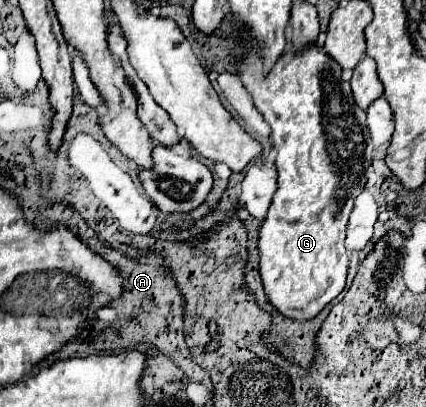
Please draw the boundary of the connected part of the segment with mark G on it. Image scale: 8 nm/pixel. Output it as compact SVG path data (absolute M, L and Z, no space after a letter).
M316 44L296 56L286 52L266 78L262 76L260 56L248 54L240 62L240 80L272 128L272 144L278 150L278 192L258 242L264 292L282 316L310 320L346 286L350 264L344 246L348 214L354 208L352 198L358 198L364 190L366 170L372 164L366 112L354 104L352 90L342 80L338 64Z

